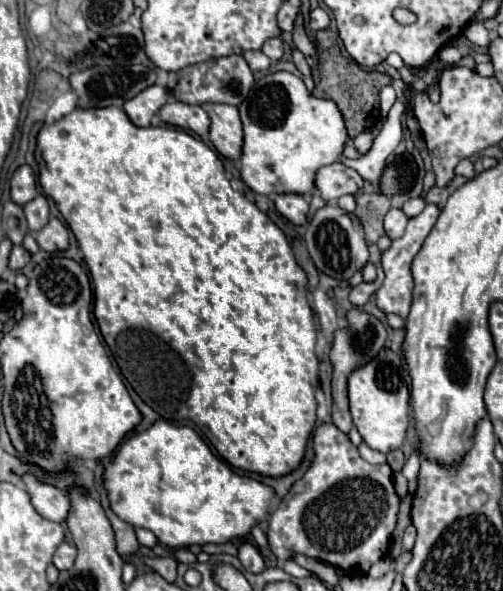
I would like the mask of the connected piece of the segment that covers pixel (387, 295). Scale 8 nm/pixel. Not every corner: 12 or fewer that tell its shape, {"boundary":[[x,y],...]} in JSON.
{"boundary":[[437,204],[411,218],[383,252],[377,306],[407,318],[411,262],[441,214]]}

